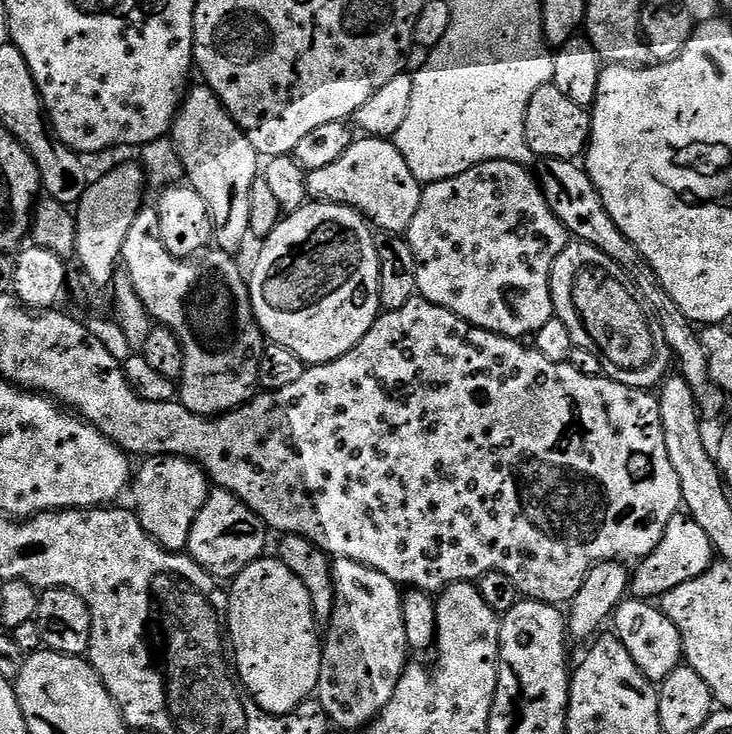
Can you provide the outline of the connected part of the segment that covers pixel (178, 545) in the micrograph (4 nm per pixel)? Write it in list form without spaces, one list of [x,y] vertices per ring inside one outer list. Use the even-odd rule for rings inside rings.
[[[149,456],[141,464],[134,476],[136,517],[167,552],[183,553],[194,518],[198,518],[198,510],[202,510],[210,491],[208,473],[187,456]]]

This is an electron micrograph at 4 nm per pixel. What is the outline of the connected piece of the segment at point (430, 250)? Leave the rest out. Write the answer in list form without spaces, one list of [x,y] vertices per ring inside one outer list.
[[[491,160],[490,162],[482,162],[454,178],[446,178],[442,182],[423,185],[418,202],[418,214],[414,214],[414,222],[410,222],[406,233],[406,239],[416,263],[416,290],[423,299],[450,310],[458,318],[462,318],[466,323],[472,324],[476,328],[513,338],[531,337],[539,328],[546,326],[546,322],[553,320],[552,270],[556,266],[557,258],[566,251],[570,244],[568,227],[557,218],[554,210],[550,210],[544,192],[540,188],[539,179],[533,173],[531,176],[528,171],[529,169],[525,165],[515,164],[509,160]]]

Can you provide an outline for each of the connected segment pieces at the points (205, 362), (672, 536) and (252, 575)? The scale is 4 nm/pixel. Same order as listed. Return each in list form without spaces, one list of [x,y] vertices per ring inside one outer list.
[[[145,207],[136,216],[134,226],[130,226],[130,234],[126,234],[123,267],[128,267],[125,268],[126,274],[132,279],[132,285],[136,287],[153,321],[172,329],[184,347],[184,375],[178,388],[179,403],[185,404],[199,416],[214,417],[233,412],[257,395],[260,383],[258,362],[266,347],[266,337],[260,331],[252,309],[252,295],[248,293],[249,281],[245,273],[244,276],[240,273],[236,265],[237,257],[231,252],[215,250],[209,251],[203,258],[178,259],[160,241],[157,226],[158,214],[155,207]]]
[[[678,514],[670,518],[662,534],[662,542],[658,542],[652,553],[635,565],[636,570],[634,568],[631,573],[631,595],[636,598],[662,598],[674,590],[674,586],[682,586],[682,582],[698,578],[713,562],[714,549],[710,538],[706,538],[706,530],[702,530],[691,516]]]
[[[268,559],[254,561],[231,581],[228,635],[241,684],[264,712],[285,716],[315,693],[324,650],[312,595],[281,560]]]

